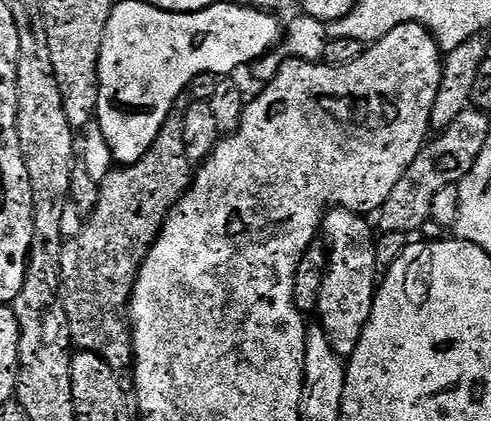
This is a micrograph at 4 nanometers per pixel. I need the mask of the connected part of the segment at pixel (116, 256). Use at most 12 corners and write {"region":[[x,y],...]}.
{"region":[[183,112],[59,252],[71,342],[132,370],[141,265],[193,178]]}

